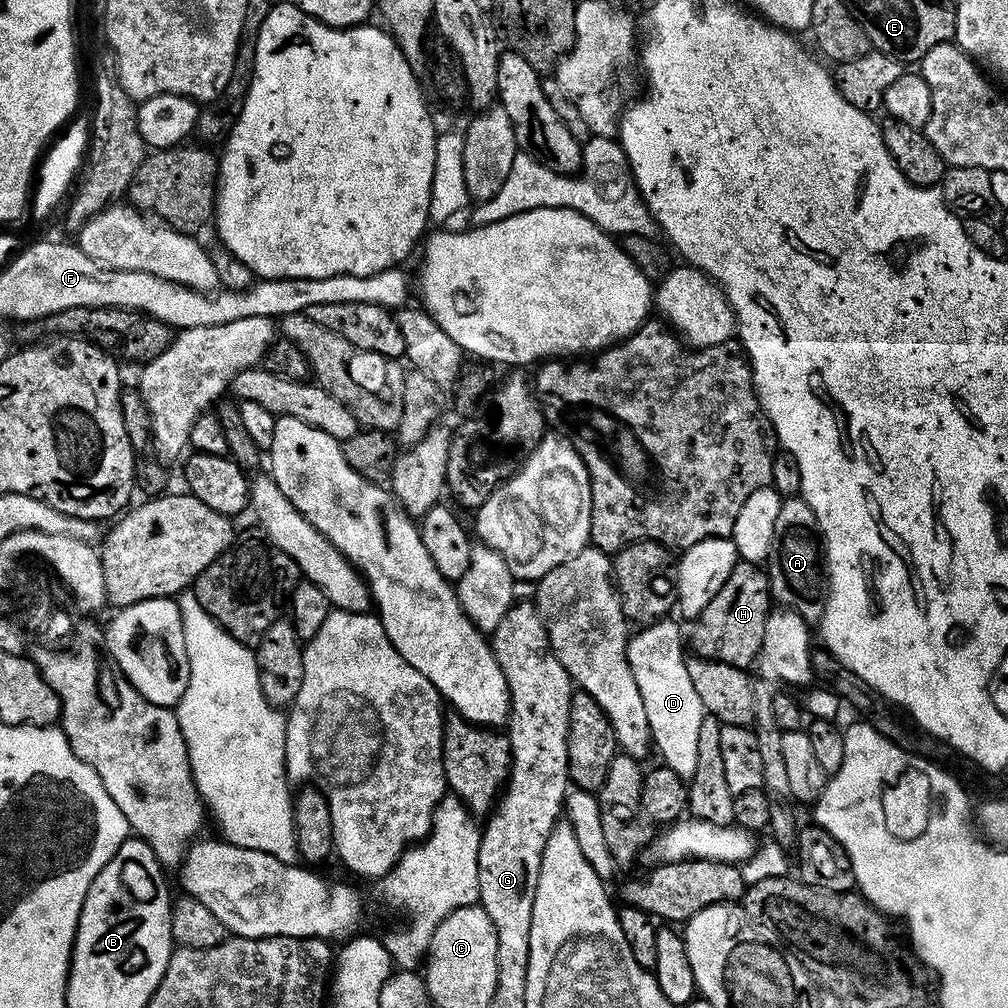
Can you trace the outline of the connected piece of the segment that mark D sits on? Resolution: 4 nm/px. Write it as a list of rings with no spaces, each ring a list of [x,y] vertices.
[[[672,618],[660,620],[654,626],[639,629],[628,643],[628,660],[632,663],[634,678],[638,682],[638,692],[642,694],[642,706],[646,706],[646,722],[652,731],[655,751],[660,751],[663,767],[674,770],[685,782],[692,779],[694,766],[698,766],[698,729],[706,715],[702,706],[702,698],[698,698],[698,690],[694,690],[691,681],[689,657],[684,657],[684,640],[680,637],[680,628]]]

